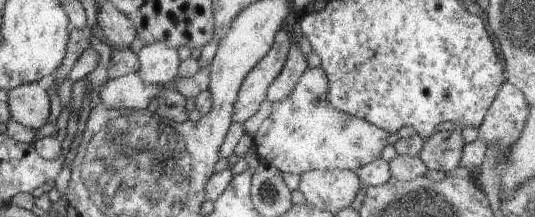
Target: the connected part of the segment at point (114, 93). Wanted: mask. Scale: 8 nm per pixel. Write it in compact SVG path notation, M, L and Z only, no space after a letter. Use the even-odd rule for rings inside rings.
M136 72L110 79L99 92L101 103L108 109L146 109L163 88L174 88L175 80L164 87L149 85Z

